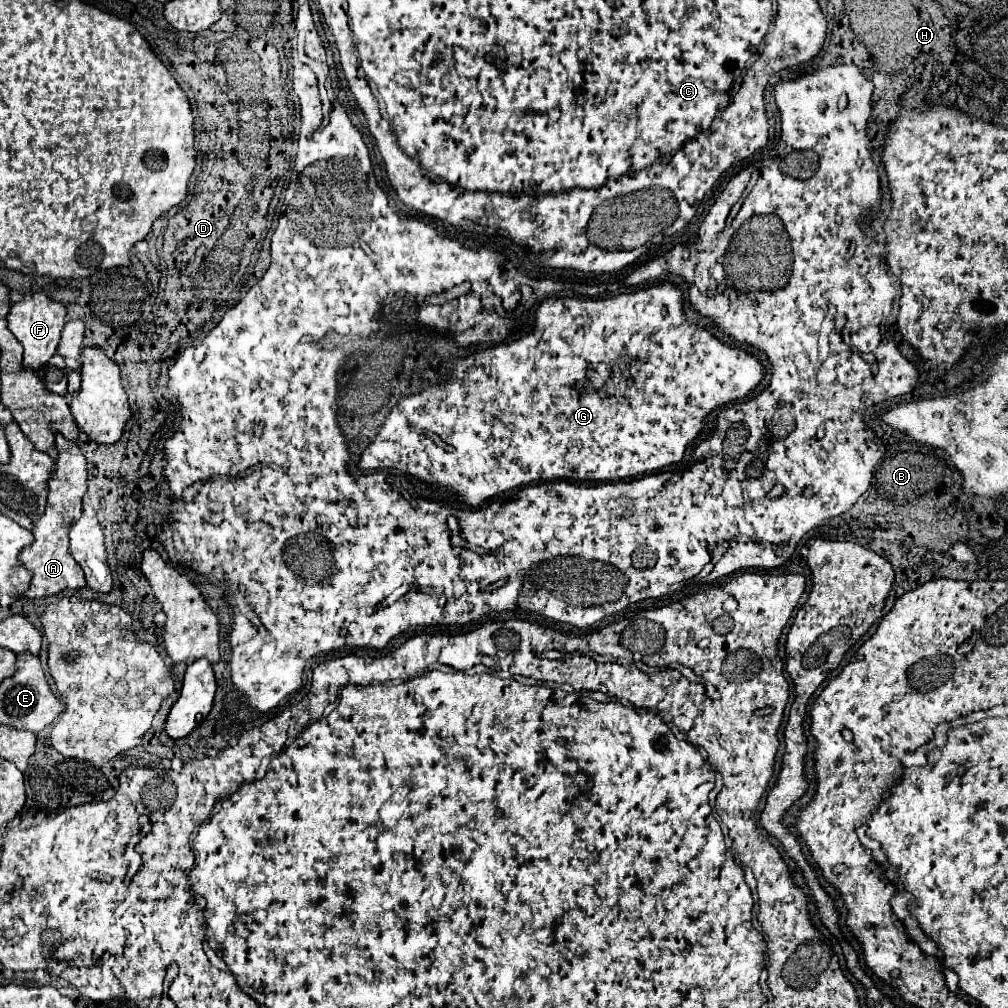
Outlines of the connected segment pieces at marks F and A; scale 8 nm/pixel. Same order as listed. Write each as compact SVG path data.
M28 293L20 303L14 303L8 311L8 329L24 347L22 367L40 369L56 353L62 327L66 325L66 307L48 299L44 293Z
M57 433L55 445L60 451L60 457L56 459L56 475L48 483L50 493L48 493L46 513L32 523L32 535L34 535L32 545L20 551L22 565L32 573L32 583L28 591L20 595L20 599L46 599L64 589L86 587L84 571L80 569L80 565L74 561L74 557L68 551L68 531L70 531L70 525L82 515L82 497L86 495L86 489L88 489L88 483L86 483L88 467L86 467L86 459L82 451L74 442L66 441L63 435Z

